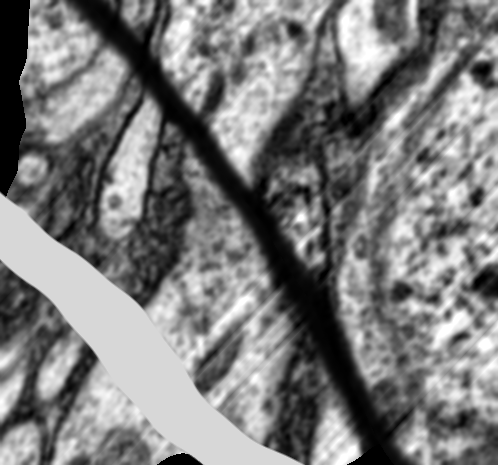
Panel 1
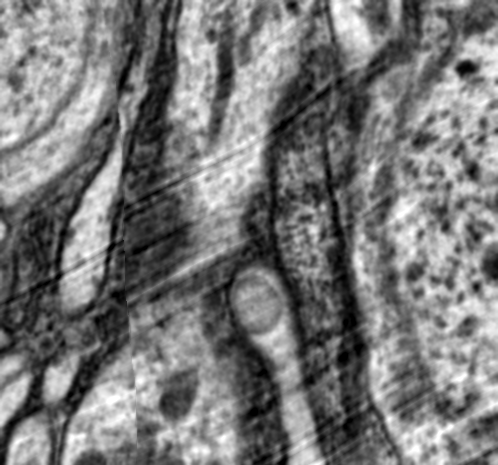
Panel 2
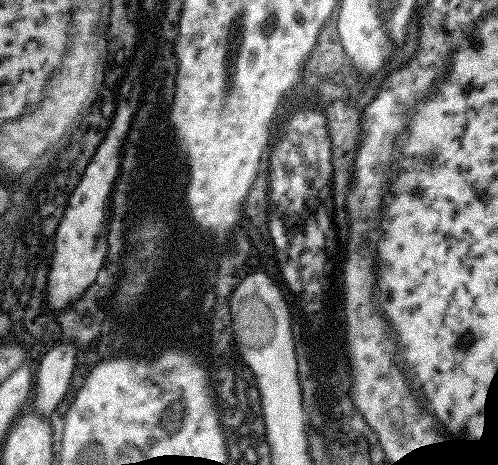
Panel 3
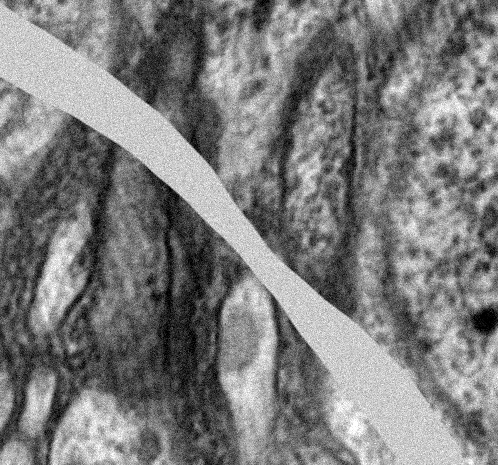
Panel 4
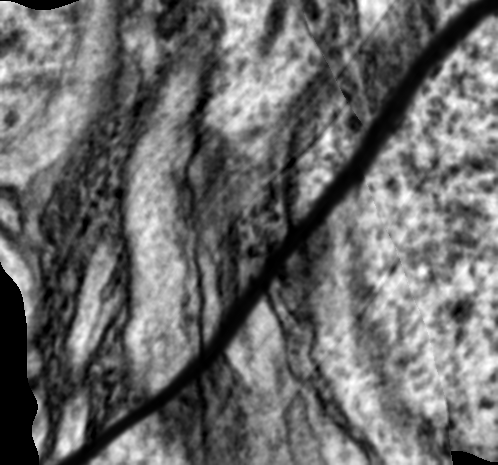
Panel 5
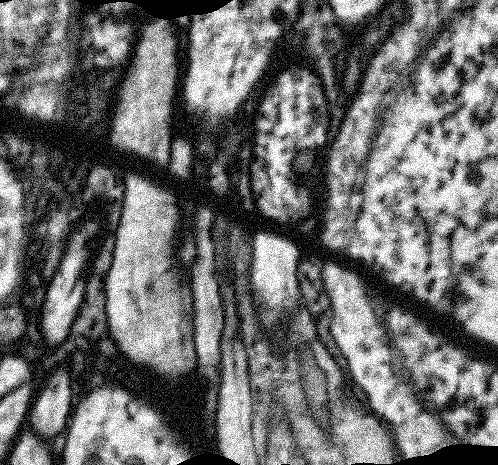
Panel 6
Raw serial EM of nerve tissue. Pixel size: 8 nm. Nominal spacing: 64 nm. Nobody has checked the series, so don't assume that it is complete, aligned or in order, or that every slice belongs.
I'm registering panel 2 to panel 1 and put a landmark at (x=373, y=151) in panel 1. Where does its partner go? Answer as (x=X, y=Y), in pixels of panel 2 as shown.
(x=369, y=142)

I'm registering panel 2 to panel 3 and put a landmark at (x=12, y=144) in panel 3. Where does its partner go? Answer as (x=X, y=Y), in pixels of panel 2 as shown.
(x=9, y=171)

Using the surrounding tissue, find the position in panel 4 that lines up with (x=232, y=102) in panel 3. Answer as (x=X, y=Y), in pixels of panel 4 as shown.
(x=256, y=77)

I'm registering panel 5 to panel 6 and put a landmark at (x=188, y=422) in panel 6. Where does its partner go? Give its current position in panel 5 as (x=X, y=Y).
(x=176, y=443)

